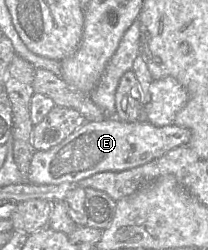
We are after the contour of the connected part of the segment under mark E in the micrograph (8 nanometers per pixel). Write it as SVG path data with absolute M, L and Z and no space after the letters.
M117 117L88 121L61 143L46 151L35 151L28 174L28 182L36 185L77 182L96 173L123 171L156 159L166 152L187 145L190 130L170 124L155 126L148 122L124 122Z

